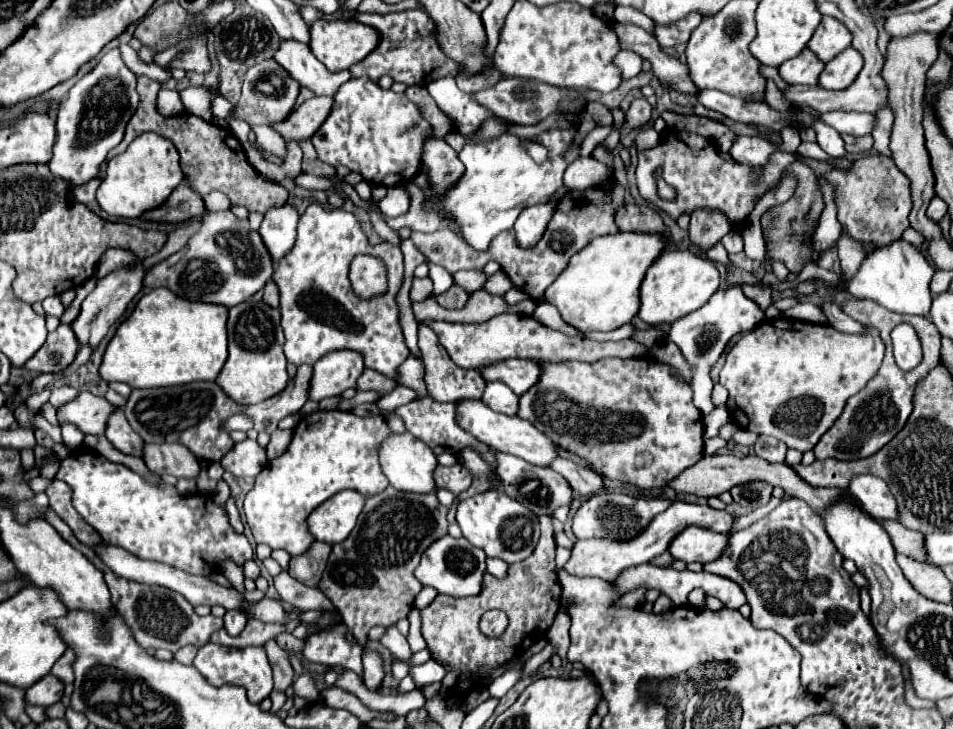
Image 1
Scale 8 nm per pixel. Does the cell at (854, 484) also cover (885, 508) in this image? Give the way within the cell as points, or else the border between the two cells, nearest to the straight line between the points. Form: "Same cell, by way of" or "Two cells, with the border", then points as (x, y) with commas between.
Same cell, by way of (868, 497), (887, 504)

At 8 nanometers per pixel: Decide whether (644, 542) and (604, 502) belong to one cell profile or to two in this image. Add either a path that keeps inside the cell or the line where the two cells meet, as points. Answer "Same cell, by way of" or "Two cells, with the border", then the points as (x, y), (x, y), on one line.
Two cells, with the border (576, 540), (605, 538), (626, 541), (632, 539), (639, 533), (642, 533), (643, 529), (651, 522), (651, 519), (665, 511), (673, 502)

